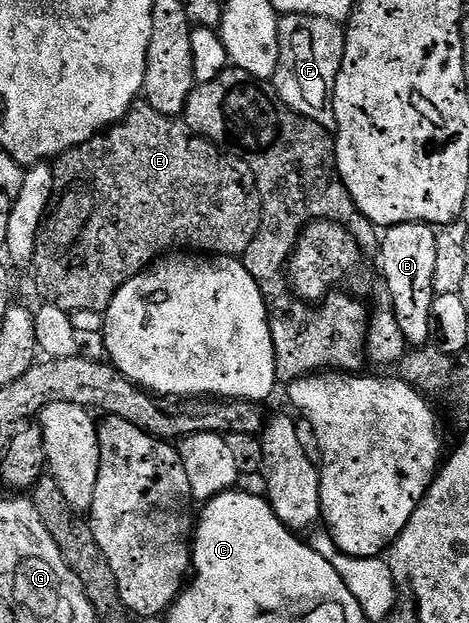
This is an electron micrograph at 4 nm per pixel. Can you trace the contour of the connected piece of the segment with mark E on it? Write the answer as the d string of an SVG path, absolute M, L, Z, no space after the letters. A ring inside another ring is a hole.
M143 103L132 108L131 112L116 124L110 131L96 136L83 145L76 145L74 149L60 153L54 162L55 191L47 207L47 216L39 225L39 234L35 244L35 289L44 297L43 301L53 308L61 308L70 315L76 313L102 314L111 306L115 293L129 279L133 279L144 271L150 270L156 261L172 251L190 251L195 255L218 255L221 257L238 258L250 247L256 237L260 236L265 202L261 196L260 186L255 186L255 177L244 158L231 151L224 151L214 141L198 136L180 123L176 118L166 117L156 111L153 106Z

